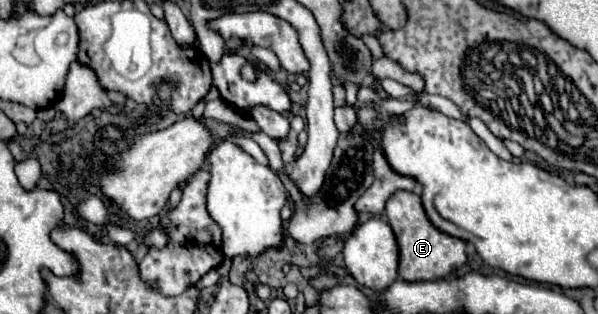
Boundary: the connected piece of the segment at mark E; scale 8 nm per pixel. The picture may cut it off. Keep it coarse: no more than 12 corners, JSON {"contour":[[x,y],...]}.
{"contour":[[398,190],[386,216],[408,282],[466,264],[466,242],[438,230],[422,198]]}

